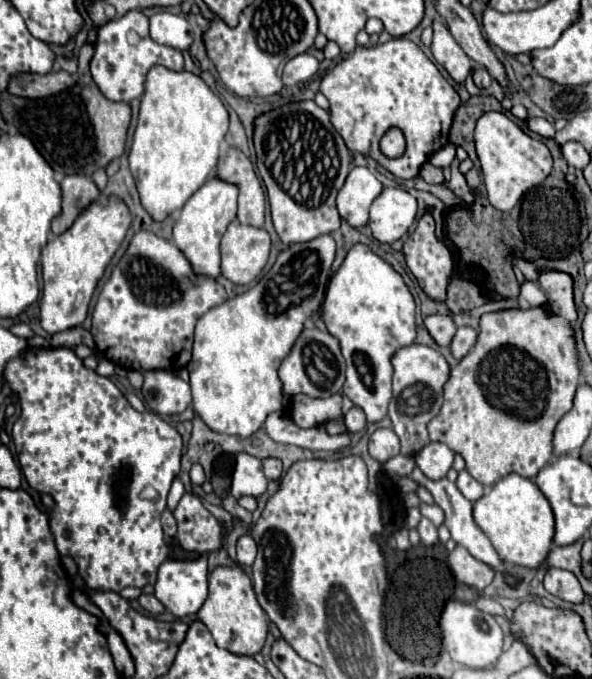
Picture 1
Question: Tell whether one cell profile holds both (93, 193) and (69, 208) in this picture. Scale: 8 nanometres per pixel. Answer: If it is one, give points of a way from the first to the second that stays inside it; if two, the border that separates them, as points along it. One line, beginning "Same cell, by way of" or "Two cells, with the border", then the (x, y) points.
Same cell, by way of (82, 202)

